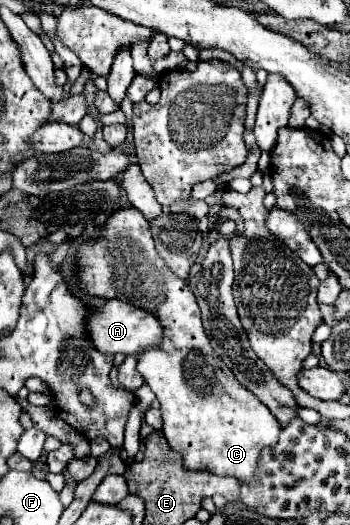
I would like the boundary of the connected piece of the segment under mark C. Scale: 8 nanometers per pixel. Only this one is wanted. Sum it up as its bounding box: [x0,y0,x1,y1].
[78,205,282,483]

